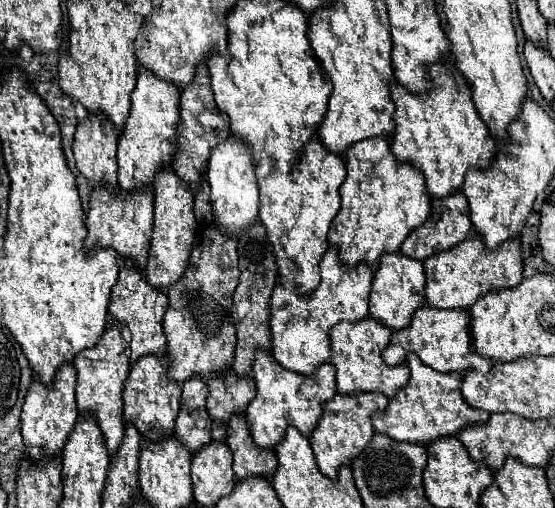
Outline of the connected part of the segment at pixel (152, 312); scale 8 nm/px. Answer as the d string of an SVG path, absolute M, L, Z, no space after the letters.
M127 261L119 273L115 287L111 289L109 317L113 321L127 325L131 331L131 363L135 363L143 355L165 355L167 351L167 339L163 333L165 311L167 311L167 295L159 289L149 287L145 275L137 273L137 269L133 269L131 263Z

